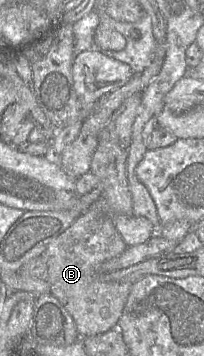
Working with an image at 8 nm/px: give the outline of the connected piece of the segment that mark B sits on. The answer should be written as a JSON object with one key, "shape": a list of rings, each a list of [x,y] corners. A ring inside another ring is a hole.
{"shape":[[[142,93],[128,97],[113,113],[99,134],[90,171],[102,184],[100,197],[64,232],[54,238],[43,255],[47,263],[46,280],[50,293],[70,313],[79,338],[102,334],[117,327],[133,283],[106,282],[99,279],[100,265],[120,255],[127,245],[116,229],[115,215],[133,215],[132,196],[127,176],[128,148],[132,141],[133,123],[142,102]]]}

